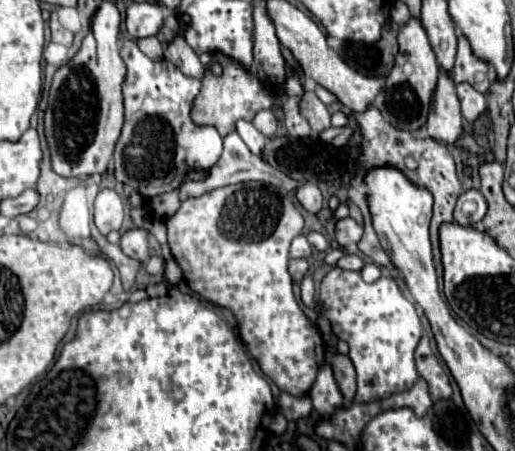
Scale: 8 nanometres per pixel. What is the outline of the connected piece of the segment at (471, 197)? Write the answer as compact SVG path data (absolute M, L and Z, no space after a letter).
M468 189L458 197L456 209L454 209L454 221L460 225L474 225L478 223L488 211L488 203L484 195L478 189Z

